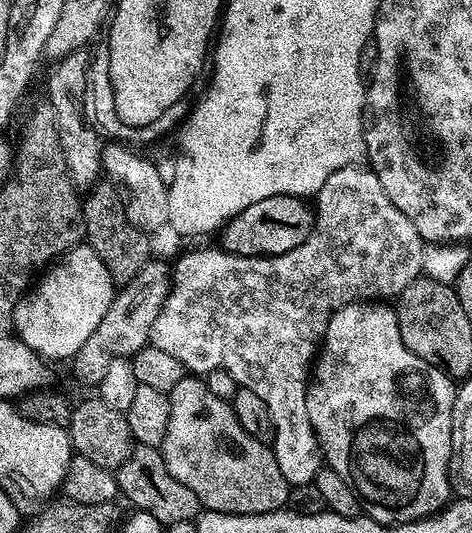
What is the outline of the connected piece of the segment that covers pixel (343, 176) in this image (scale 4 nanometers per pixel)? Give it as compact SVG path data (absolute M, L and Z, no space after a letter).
M347 165L341 171L333 171L333 175L329 175L329 179L325 179L325 183L314 198L313 212L315 225L311 229L309 239L305 239L305 243L301 243L301 247L276 257L246 257L236 253L225 253L219 247L215 247L215 249L195 249L192 253L185 254L178 264L174 264L171 289L168 291L164 305L161 307L161 313L153 321L149 342L151 347L160 348L166 354L179 359L184 370L190 371L192 374L208 375L215 369L223 369L232 376L238 388L253 391L261 399L265 399L265 407L269 407L269 415L273 415L273 427L275 428L273 448L277 459L277 467L281 467L281 475L285 475L288 485L292 487L312 484L324 464L323 455L319 448L319 440L315 437L313 427L309 423L307 387L309 374L313 369L313 362L329 327L329 319L333 319L333 315L341 307L352 305L355 301L398 298L399 293L405 291L405 287L409 287L409 283L413 283L413 279L417 279L423 273L425 248L425 242L420 237L417 227L413 227L413 223L409 223L409 219L405 219L405 215L401 215L401 211L397 211L397 207L393 207L389 195L385 195L385 187L381 187L377 175L369 167Z

